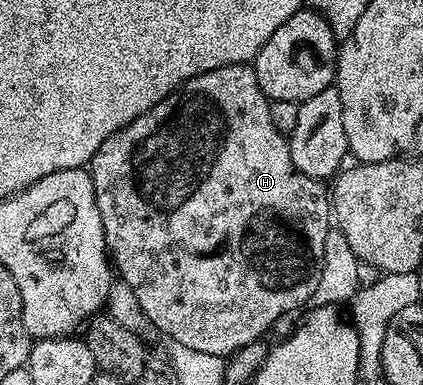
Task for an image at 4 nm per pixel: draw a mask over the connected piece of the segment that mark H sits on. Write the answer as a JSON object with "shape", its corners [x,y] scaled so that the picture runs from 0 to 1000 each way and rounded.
{"shape":[[[577,161],[537,166],[430,213],[366,281],[338,291],[310,322],[277,338],[225,395],[215,423],[225,519],[234,530],[234,561],[243,571],[248,644],[258,652],[265,688],[284,730],[319,758],[329,800],[357,831],[357,842],[402,888],[463,904],[468,914],[499,914],[499,925],[530,932],[584,894],[624,881],[626,865],[671,816],[702,805],[712,792],[738,787],[745,748],[754,748],[754,717],[764,706],[764,644],[773,603],[783,595],[783,514],[752,465],[726,457],[697,436],[683,392],[683,361],[641,322],[638,262],[603,208],[596,169]]]}

